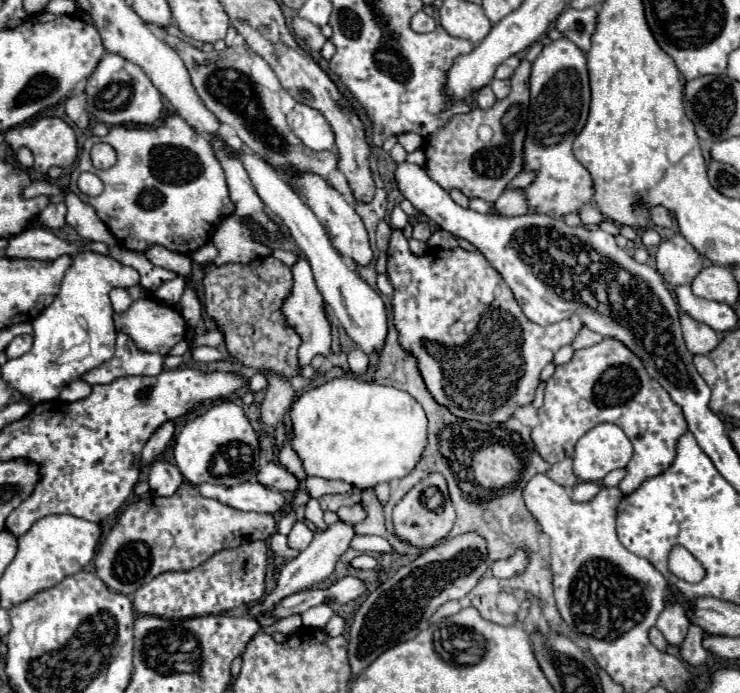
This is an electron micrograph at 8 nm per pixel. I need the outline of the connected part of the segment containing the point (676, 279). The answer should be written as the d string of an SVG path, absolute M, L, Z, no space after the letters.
M674 235L658 245L656 265L668 285L690 285L702 269L702 257L684 237Z

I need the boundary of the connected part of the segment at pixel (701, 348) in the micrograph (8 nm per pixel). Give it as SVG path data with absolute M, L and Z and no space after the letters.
M686 313L680 315L680 323L682 323L682 335L686 341L686 347L692 355L708 355L718 347L720 335L712 331L708 325L692 319Z

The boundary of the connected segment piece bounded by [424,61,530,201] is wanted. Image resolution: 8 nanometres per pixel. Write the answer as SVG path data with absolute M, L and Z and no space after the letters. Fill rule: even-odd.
M522 61L520 67L510 77L510 95L496 101L494 107L482 113L454 115L444 127L424 139L426 163L424 169L430 179L434 179L442 189L460 189L468 199L496 201L506 185L522 171L522 143L524 143L524 123L528 119L528 79L530 63ZM478 125L490 125L492 139L484 143L478 137Z

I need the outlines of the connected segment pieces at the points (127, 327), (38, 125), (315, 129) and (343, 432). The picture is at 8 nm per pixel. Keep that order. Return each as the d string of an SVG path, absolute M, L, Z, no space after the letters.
M146 295L144 299L134 301L130 305L130 309L122 315L114 313L114 321L116 321L116 331L124 331L126 335L130 335L134 339L134 343L138 345L138 349L150 351L150 353L160 353L160 355L168 355L170 349L178 341L182 341L184 333L186 333L186 323L184 323L182 315L174 307L160 303L152 295Z
M40 117L34 123L26 123L26 125L8 129L4 133L4 137L6 137L6 143L12 147L12 151L18 151L20 147L28 147L34 155L36 173L42 173L42 175L46 175L46 171L54 165L56 167L70 167L76 159L76 153L78 153L76 135L74 135L72 127L58 117Z
M296 103L296 107L288 113L288 125L296 133L296 137L314 151L326 151L334 147L334 135L330 123L320 115L320 111Z
M332 379L316 389L302 393L290 407L292 419L292 449L302 461L302 467L308 477L322 479L340 479L358 489L370 489L378 483L402 479L408 475L424 447L426 447L426 415L416 399L396 387L384 387L372 381L358 379Z

